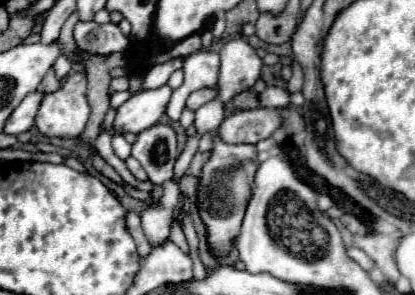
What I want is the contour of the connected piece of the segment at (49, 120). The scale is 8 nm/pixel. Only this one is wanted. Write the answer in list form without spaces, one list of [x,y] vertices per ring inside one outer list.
[[[77,72],[69,76],[57,92],[45,94],[35,118],[35,126],[39,128],[39,132],[45,136],[79,138],[89,118],[85,92],[85,72]]]

